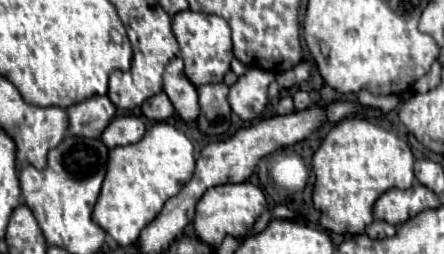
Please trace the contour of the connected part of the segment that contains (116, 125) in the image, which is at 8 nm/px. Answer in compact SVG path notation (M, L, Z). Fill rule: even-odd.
M125 115L125 117L115 117L103 131L101 139L109 149L113 149L117 145L137 143L143 135L145 135L145 123L139 117Z

